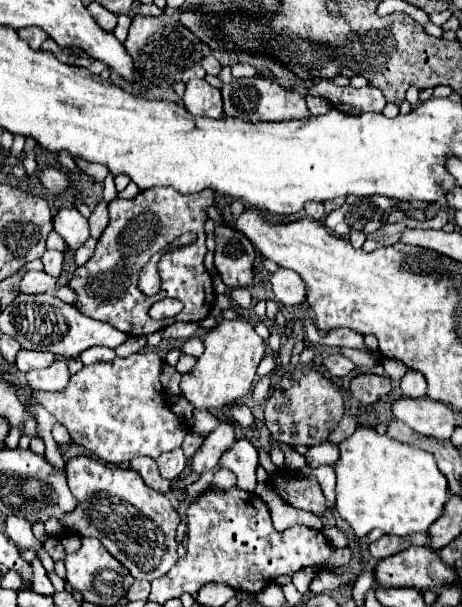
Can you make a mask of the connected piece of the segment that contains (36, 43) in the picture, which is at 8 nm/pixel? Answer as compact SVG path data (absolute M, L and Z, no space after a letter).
M33 26L33 28L21 28L19 30L19 36L25 38L31 44L31 48L39 48L47 40L45 30L43 28L37 28L37 26Z

